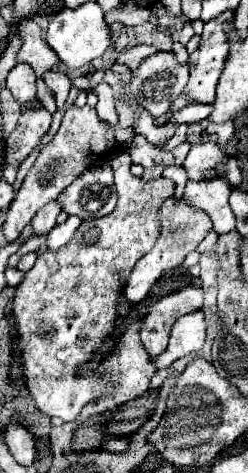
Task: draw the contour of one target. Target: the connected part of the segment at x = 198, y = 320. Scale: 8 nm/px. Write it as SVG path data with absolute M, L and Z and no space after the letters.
M193 312L179 318L173 325L167 350L159 356L153 356L151 362L157 368L165 368L177 358L199 352L205 343L206 324L203 312Z

